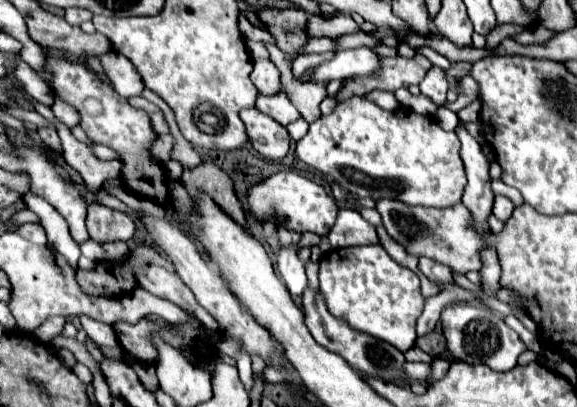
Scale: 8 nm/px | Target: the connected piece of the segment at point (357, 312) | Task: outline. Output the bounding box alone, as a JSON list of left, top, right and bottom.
[320,244,424,352]

